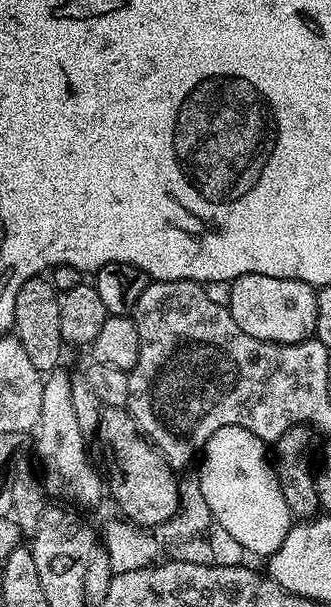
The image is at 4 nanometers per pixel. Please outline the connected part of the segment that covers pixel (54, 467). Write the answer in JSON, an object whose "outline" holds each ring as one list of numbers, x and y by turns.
{"outline":[[64,367,54,369,43,380,41,391,41,419,37,426,36,453,41,473,41,484,47,498,58,499,60,503,78,507,96,507,105,496,104,479,98,475,87,453,84,441,86,435,81,431,72,402,71,383,73,378]]}

